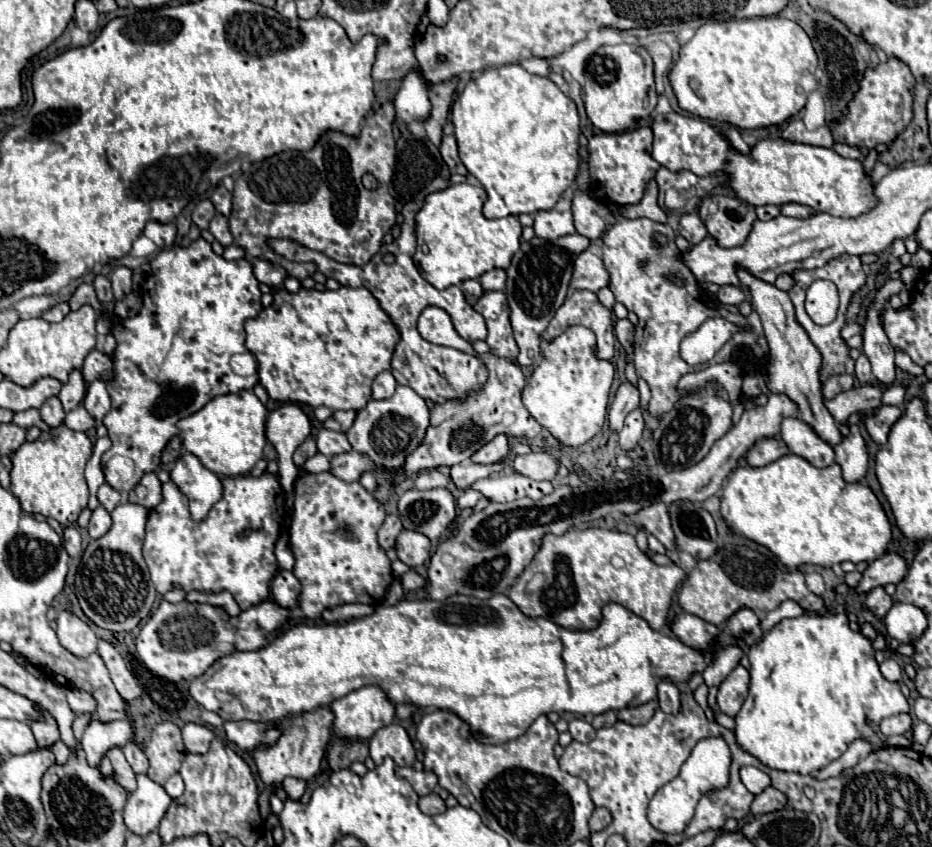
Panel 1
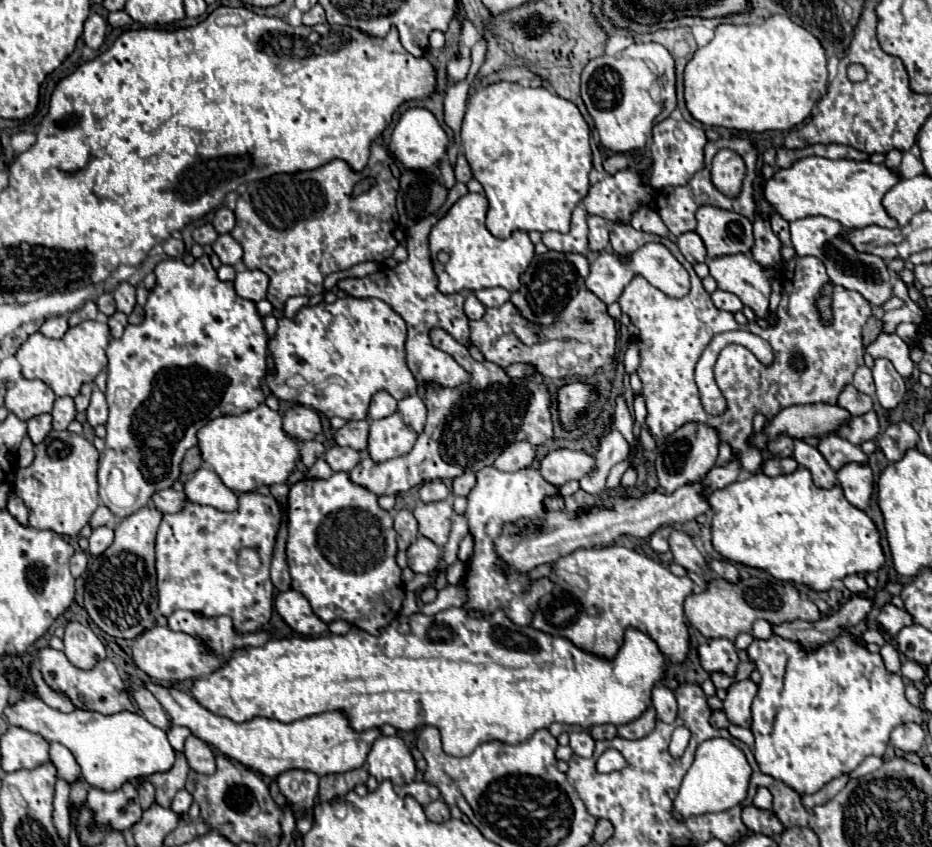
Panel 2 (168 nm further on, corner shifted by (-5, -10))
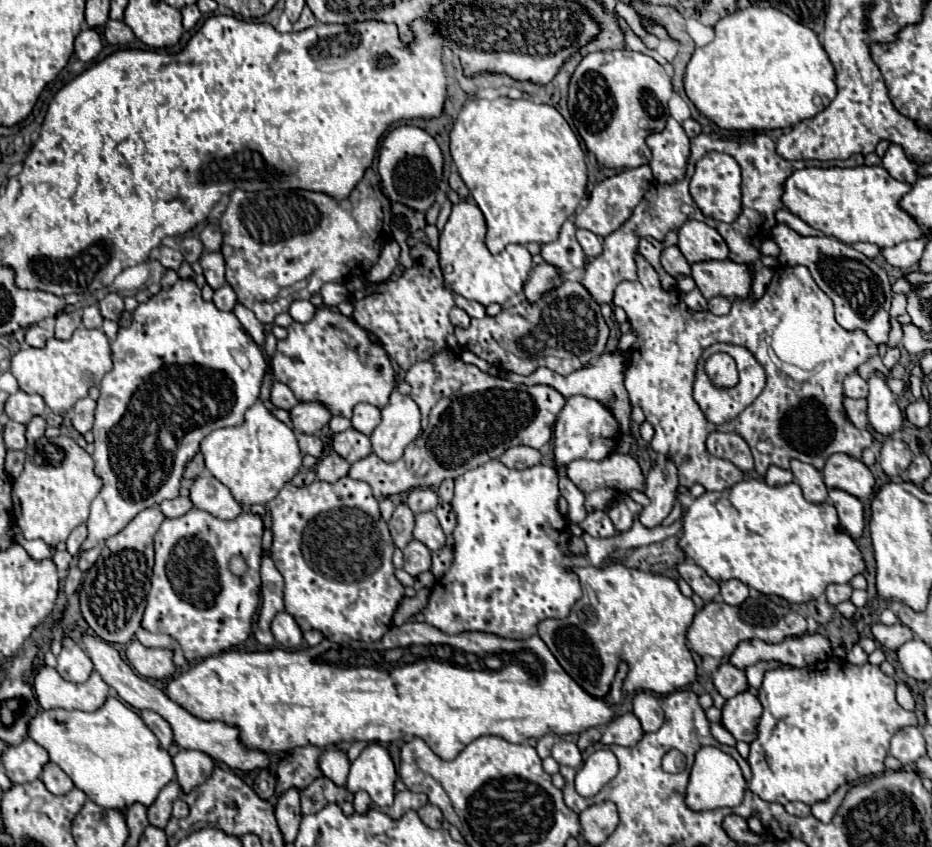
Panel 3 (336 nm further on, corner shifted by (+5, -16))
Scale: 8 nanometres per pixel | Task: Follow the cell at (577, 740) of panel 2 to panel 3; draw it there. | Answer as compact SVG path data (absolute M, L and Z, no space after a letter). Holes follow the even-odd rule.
M558 740L554 746L552 746L552 754L550 754L558 764L562 766L572 766L572 768L578 768L582 764L582 756L580 756L580 750L574 742L566 742L566 740Z

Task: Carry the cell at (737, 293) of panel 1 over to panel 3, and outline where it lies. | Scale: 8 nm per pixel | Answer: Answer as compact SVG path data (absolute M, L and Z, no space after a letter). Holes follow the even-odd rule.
M714 296L712 300L708 300L708 310L712 314L728 314L730 312L730 300L726 296Z

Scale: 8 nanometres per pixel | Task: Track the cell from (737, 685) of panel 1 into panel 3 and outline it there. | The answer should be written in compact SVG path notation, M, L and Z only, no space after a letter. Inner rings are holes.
M742 692L730 698L722 708L722 726L736 740L744 740L750 744L756 736L758 716L762 716L760 700L750 692Z

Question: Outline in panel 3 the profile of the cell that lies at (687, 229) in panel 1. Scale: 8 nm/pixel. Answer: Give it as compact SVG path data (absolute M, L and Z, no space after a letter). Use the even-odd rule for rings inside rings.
M668 246L662 250L660 254L660 264L662 268L674 276L674 278L682 278L682 276L690 276L690 264L686 262L686 258L680 254L678 246Z

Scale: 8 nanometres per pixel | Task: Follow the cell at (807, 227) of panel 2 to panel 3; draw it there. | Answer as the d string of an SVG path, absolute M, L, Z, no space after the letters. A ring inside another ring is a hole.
M778 224L772 230L772 240L780 246L780 264L802 264L810 270L814 282L820 286L820 290L834 302L836 322L848 330L862 330L866 336L876 344L888 342L890 322L888 322L888 310L892 300L892 290L888 282L888 274L868 256L856 252L848 244L828 238L828 236L800 236L786 224Z

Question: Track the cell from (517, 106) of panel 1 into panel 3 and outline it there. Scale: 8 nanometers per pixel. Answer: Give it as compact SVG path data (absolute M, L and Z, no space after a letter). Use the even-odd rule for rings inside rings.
M508 96L496 100L468 100L450 132L450 152L458 174L486 218L486 246L492 254L502 252L508 244L554 242L560 226L576 212L586 196L588 176L580 142L562 114L548 104L538 104L528 98L512 100Z

